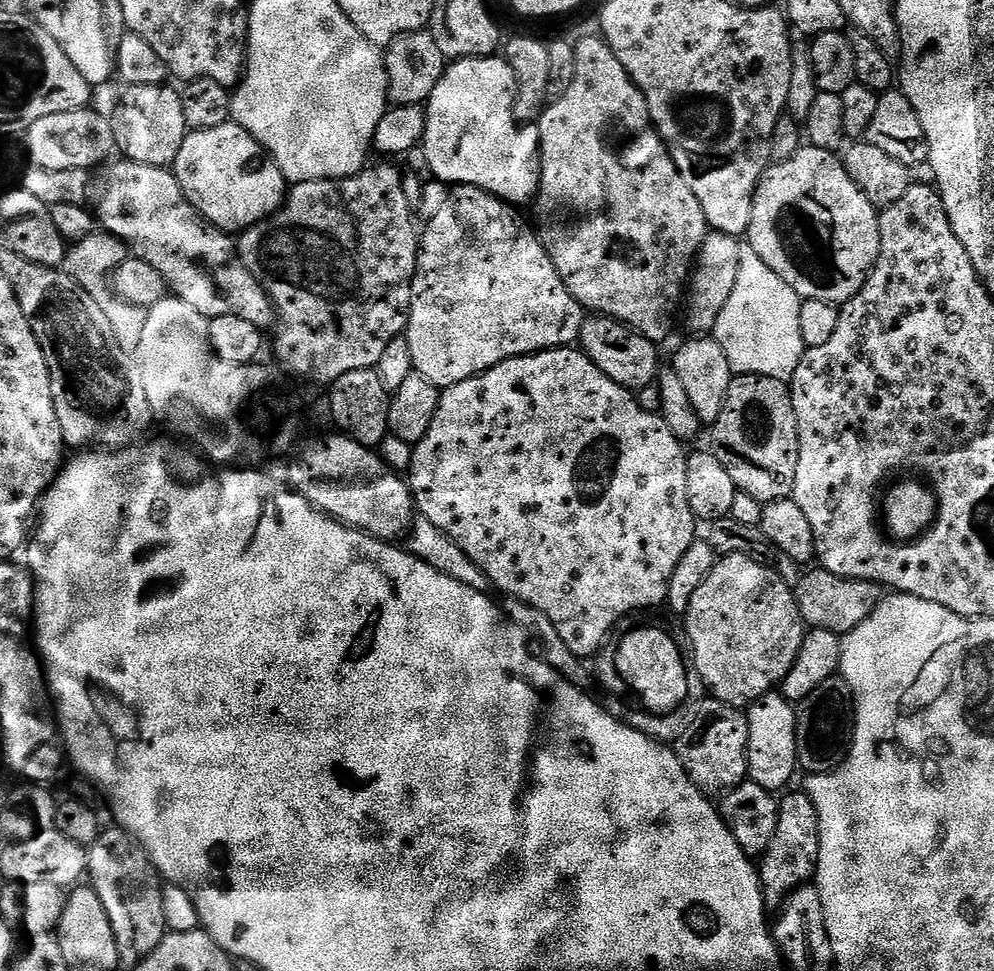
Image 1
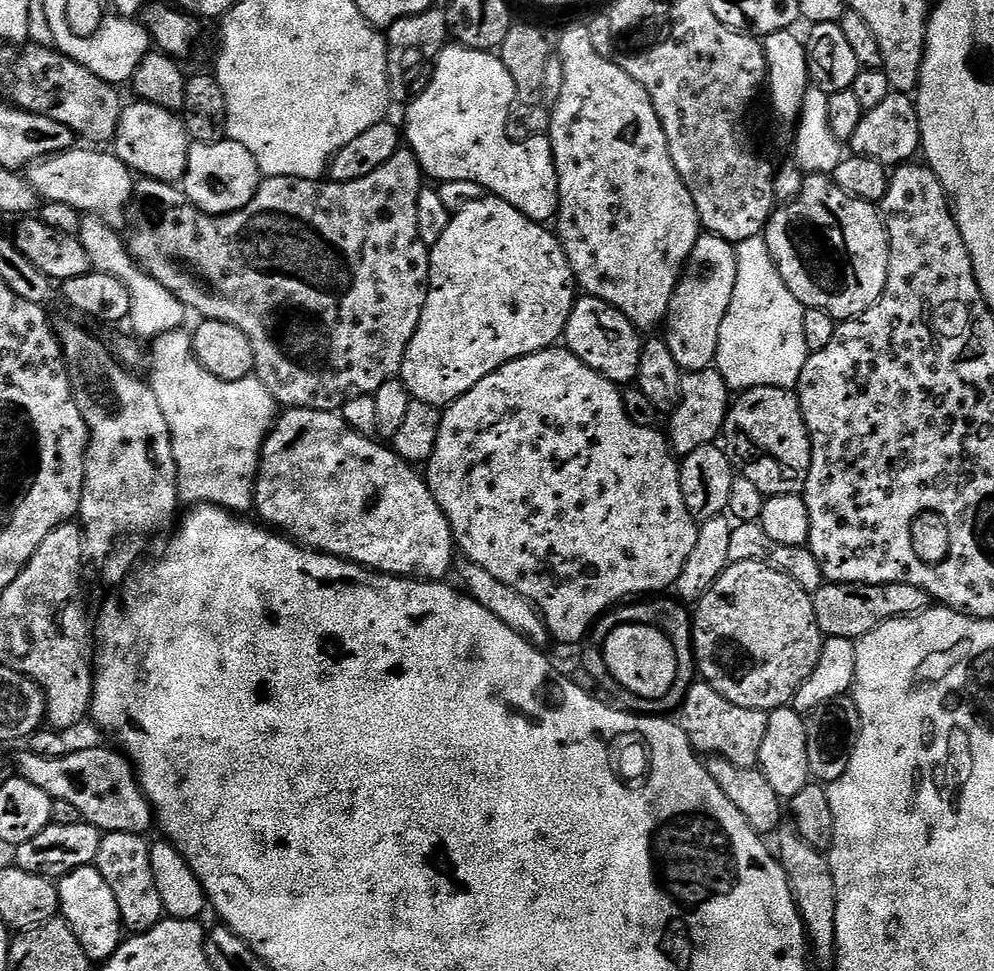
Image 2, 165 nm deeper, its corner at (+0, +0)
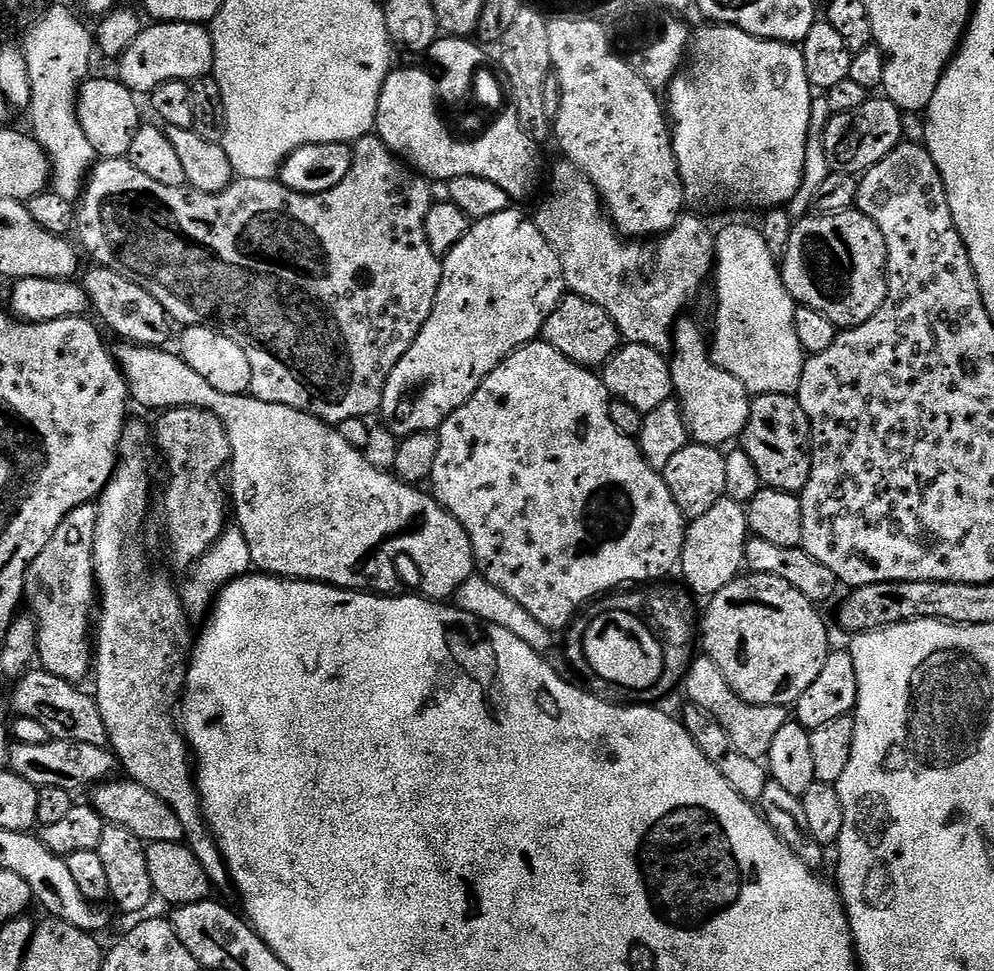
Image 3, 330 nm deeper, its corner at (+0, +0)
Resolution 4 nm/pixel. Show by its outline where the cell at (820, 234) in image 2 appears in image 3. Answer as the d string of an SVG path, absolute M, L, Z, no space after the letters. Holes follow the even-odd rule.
M858 210L829 216L809 214L792 225L790 246L786 246L782 261L782 275L786 290L796 299L797 305L818 310L818 314L830 318L837 329L857 328L874 318L876 311L884 305L888 289L886 238L882 238L882 230L878 230L878 226Z

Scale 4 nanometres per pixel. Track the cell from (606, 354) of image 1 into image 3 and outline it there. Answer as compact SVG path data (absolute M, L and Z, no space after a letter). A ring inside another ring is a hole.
M571 294L565 295L550 318L546 318L542 340L554 346L554 350L570 362L593 370L603 366L622 346L622 337L614 318L610 318L602 306L594 306L594 302Z

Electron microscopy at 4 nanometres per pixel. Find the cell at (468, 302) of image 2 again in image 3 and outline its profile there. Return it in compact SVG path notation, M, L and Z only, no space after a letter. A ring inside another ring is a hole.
M512 206L508 207L502 214L490 214L490 218L482 218L475 221L462 238L462 242L458 242L458 246L454 246L454 250L450 250L448 255L443 257L442 263L444 265L442 282L438 286L434 310L430 314L430 318L426 318L418 338L414 338L410 350L406 350L406 354L402 354L398 366L394 366L394 370L386 382L386 390L382 394L382 402L380 403L380 411L378 413L379 419L384 419L381 420L383 427L389 428L398 438L413 436L419 432L436 432L439 430L446 422L446 418L450 414L454 414L454 410L461 408L476 393L482 381L511 352L517 352L522 346L533 343L543 333L546 318L550 318L550 314L558 307L560 301L566 295L562 262L558 262L558 254L552 249L550 242L546 242L546 238L542 238L542 230L538 230L535 219L528 217L527 220L522 213L515 212L515 207Z

